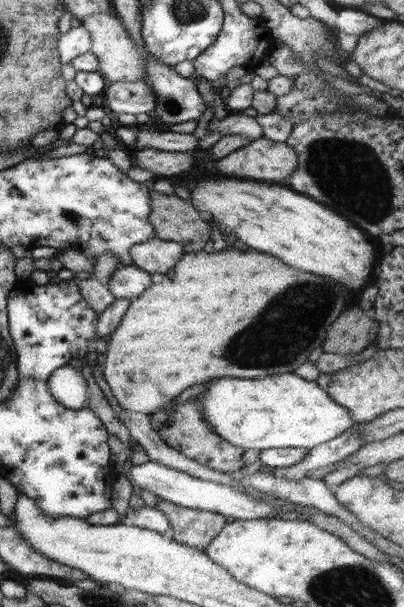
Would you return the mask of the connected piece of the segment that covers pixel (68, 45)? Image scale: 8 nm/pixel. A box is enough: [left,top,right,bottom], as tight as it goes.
[57,25,92,79]

